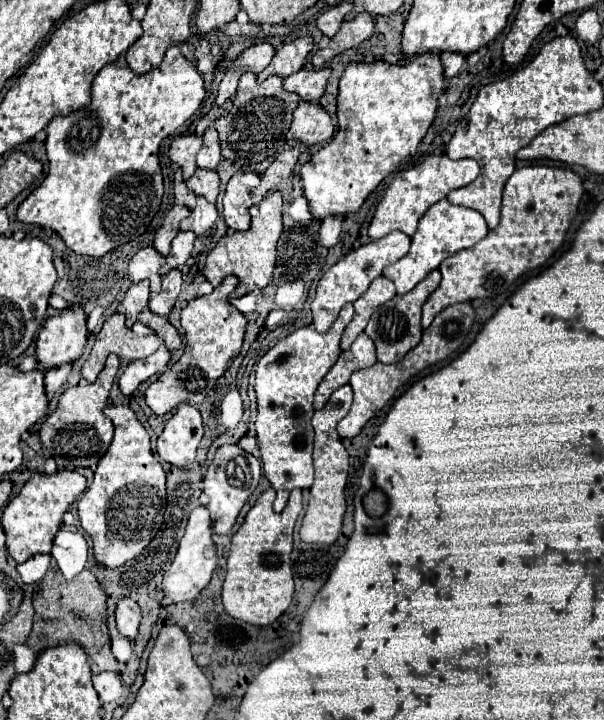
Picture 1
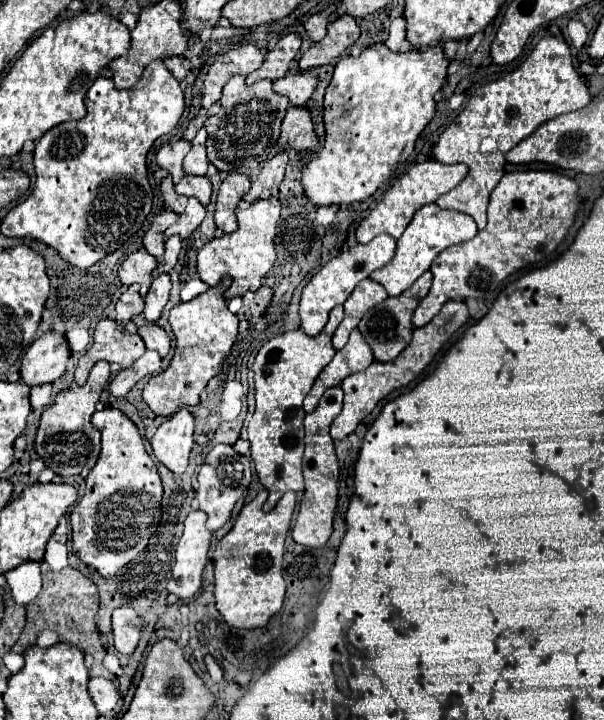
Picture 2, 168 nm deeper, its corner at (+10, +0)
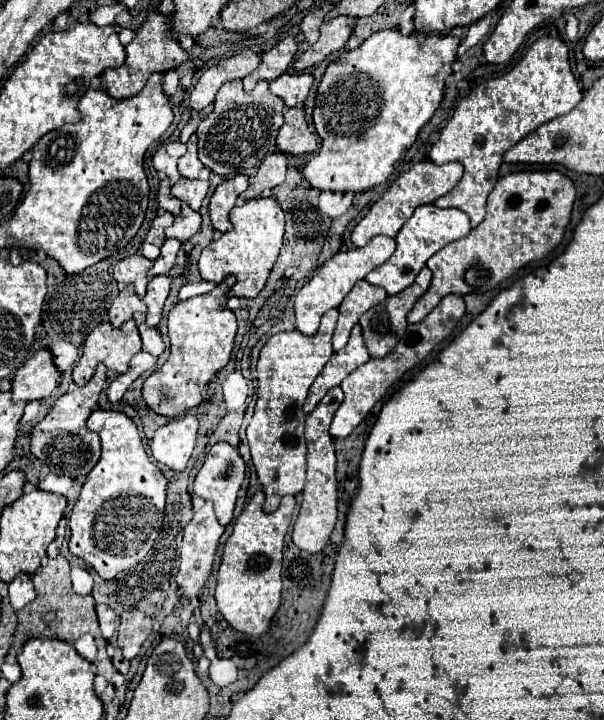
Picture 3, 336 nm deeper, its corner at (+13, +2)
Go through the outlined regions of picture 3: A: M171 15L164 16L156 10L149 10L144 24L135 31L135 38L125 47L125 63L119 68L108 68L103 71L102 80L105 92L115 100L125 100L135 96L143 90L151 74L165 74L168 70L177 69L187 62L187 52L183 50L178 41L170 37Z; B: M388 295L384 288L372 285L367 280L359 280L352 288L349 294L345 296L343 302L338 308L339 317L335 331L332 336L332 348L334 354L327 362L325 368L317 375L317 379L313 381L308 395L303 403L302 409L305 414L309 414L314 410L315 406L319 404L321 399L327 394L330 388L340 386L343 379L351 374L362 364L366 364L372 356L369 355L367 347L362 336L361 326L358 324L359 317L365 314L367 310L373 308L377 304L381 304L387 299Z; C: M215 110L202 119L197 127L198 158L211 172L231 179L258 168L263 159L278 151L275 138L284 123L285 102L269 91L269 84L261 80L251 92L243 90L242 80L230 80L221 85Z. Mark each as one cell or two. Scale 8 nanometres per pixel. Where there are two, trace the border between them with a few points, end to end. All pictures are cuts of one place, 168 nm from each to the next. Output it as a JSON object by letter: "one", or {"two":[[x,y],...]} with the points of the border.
{"A":"one","B":{"two":[[357,322],[350,329],[348,339],[343,347],[334,352]]},"C":"one"}

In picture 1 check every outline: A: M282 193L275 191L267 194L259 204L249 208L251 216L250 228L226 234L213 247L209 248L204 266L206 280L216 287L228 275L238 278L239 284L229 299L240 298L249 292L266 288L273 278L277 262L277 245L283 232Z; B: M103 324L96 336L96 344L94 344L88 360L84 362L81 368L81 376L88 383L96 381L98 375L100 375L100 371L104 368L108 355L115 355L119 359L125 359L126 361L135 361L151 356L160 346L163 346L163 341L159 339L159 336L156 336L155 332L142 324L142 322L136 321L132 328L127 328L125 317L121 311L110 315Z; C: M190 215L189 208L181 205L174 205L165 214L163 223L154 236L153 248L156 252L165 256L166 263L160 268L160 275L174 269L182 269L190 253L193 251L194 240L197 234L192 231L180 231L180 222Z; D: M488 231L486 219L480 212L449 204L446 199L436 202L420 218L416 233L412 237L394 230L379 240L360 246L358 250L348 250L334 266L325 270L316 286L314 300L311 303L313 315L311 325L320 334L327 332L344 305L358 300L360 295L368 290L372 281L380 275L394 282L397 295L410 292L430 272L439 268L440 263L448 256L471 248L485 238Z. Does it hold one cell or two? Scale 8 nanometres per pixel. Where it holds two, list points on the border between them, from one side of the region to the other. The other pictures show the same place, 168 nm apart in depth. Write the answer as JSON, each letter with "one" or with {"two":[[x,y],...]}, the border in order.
{"A":"one","B":"one","C":{"two":[[180,232],[173,238],[167,256]]},"D":{"two":[[411,237],[409,249],[398,260],[390,263],[381,274]]}}

